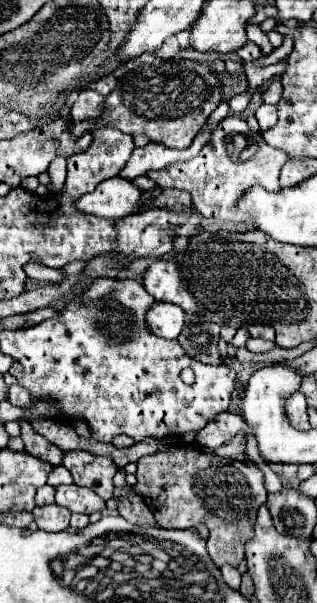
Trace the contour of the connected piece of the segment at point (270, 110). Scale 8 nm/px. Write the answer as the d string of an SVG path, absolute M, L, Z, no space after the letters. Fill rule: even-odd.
M262 103L260 109L256 111L256 119L260 123L260 131L266 131L270 127L274 127L276 119L278 119L278 107L276 105L266 105Z

